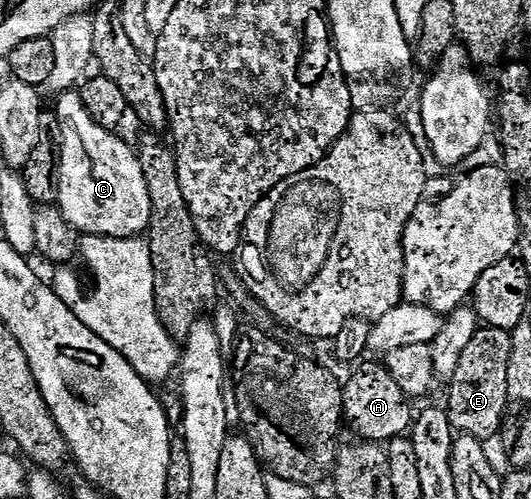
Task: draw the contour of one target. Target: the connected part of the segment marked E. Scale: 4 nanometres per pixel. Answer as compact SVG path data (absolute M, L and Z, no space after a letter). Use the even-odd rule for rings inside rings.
M485 325L479 326L468 349L460 353L460 365L450 387L450 423L458 435L471 435L483 440L499 434L502 421L508 414L506 405L511 402L508 393L508 363L512 353L511 332Z

